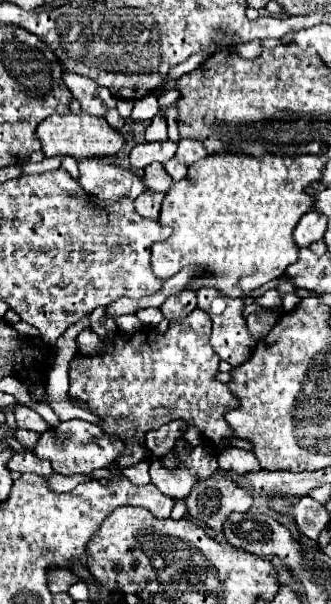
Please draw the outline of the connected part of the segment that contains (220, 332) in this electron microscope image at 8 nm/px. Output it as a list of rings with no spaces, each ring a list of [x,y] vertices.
[[[203,288],[197,292],[197,308],[205,310],[213,320],[211,346],[221,360],[231,366],[243,364],[255,346],[245,326],[245,302],[239,298],[223,298],[215,288]]]

